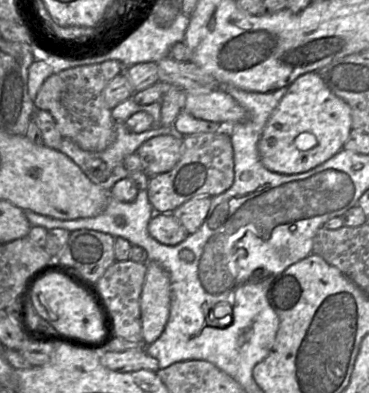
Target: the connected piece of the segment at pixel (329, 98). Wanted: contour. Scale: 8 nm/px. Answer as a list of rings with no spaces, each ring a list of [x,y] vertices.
[[[317,71],[304,73],[288,85],[285,95],[266,122],[258,142],[260,160],[265,168],[275,173],[291,175],[307,172],[343,149],[351,129],[350,106],[326,85]]]

